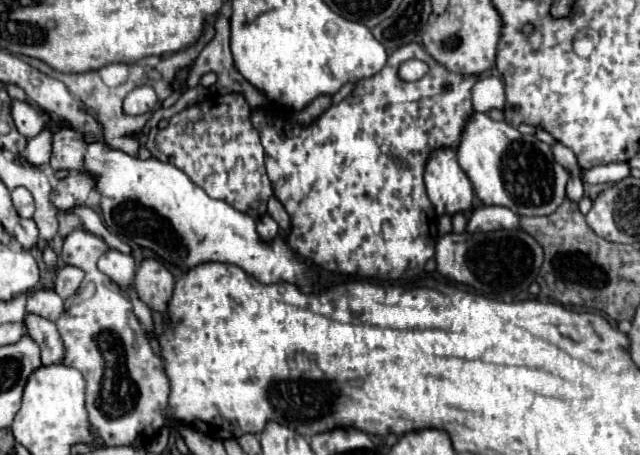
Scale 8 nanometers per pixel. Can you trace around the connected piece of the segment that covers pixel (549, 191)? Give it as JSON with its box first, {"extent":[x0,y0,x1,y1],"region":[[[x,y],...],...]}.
{"extent":[458,113,568,215],"region":[[[472,113],[466,119],[458,143],[458,163],[474,185],[484,205],[508,207],[516,215],[550,215],[564,201],[568,173],[552,157],[546,143],[534,135],[522,135],[506,121],[492,121],[484,113]]]}

